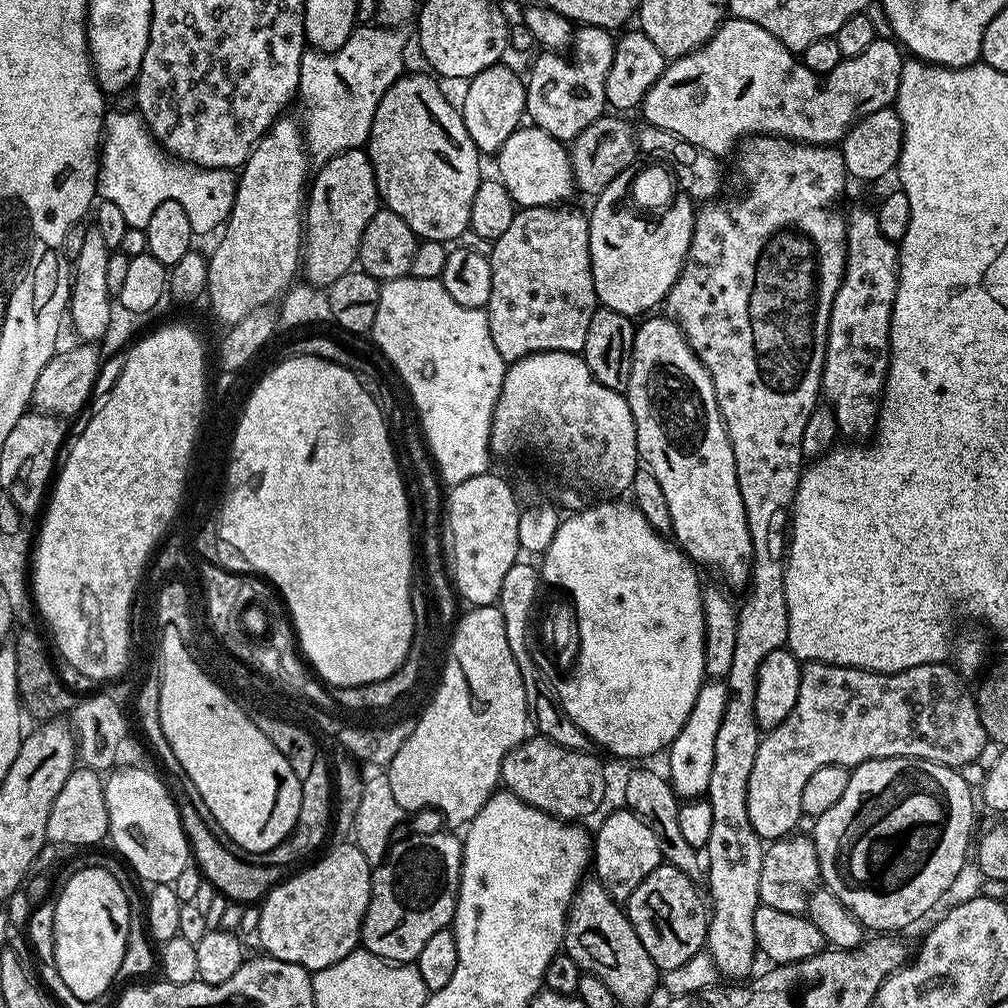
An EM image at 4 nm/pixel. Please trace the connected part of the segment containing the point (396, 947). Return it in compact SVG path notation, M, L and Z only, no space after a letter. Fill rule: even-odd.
M424 832L421 836L397 839L389 847L384 861L372 869L372 893L370 906L360 928L360 944L363 951L373 952L378 958L394 964L410 964L426 946L426 941L438 930L449 927L456 913L460 893L460 867L464 861L464 845L461 837L448 832Z

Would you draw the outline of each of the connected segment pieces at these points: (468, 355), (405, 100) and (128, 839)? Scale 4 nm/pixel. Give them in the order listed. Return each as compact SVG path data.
M409 274L401 280L381 283L378 314L372 323L370 336L376 339L381 354L396 367L397 374L404 379L416 403L416 412L420 415L419 427L441 481L448 486L461 484L466 482L466 478L489 471L490 430L498 394L502 394L506 361L502 354L498 354L494 338L490 338L487 311L458 306L458 302L446 294L439 280Z
M403 74L386 90L374 114L366 151L376 175L376 191L386 207L398 214L420 240L456 242L469 229L470 206L482 179L482 153L467 133L461 109L455 103L452 105L447 94L435 84L437 81L428 76Z
M147 767L116 768L107 773L104 797L108 810L108 836L123 863L141 881L148 880L149 885L172 884L190 864L190 849L167 783L150 771Z

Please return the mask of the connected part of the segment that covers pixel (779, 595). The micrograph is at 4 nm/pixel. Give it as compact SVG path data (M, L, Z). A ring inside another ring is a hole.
M753 136L751 138L745 139L743 143L739 145L738 153L740 152L740 172L744 175L744 180L748 183L748 193L745 194L741 200L716 200L713 204L705 203L703 207L699 209L696 213L696 221L694 222L694 230L692 231L692 241L690 242L690 250L688 251L688 257L684 260L684 265L682 266L682 270L678 274L678 278L674 282L674 286L668 292L668 298L666 301L666 312L669 317L675 319L676 323L680 325L680 328L684 332L684 337L688 339L689 346L692 347L693 350L696 351L696 356L700 359L701 362L706 366L706 370L710 374L710 378L714 382L714 394L718 398L718 410L722 414L722 418L724 419L724 425L726 426L726 430L728 431L728 437L730 438L730 442L732 443L732 449L734 450L734 466L736 467L736 473L738 474L738 490L742 494L742 502L744 503L744 509L746 510L746 522L750 526L750 538L752 539L752 579L750 581L750 593L752 592L752 597L749 598L745 604L742 604L742 607L738 612L738 638L734 641L734 666L730 666L730 674L726 678L726 683L728 685L728 701L726 702L726 714L722 716L722 726L718 726L718 738L714 738L714 770L710 770L710 786L708 787L706 793L706 799L710 802L710 810L714 810L714 826L710 826L710 842L708 843L706 849L706 876L708 872L708 888L712 894L712 900L710 896L710 919L708 922L708 938L706 941L706 951L709 956L712 957L713 962L716 963L717 969L721 973L725 972L726 975L729 976L729 981L732 982L740 982L745 979L744 975L747 974L748 971L752 968L752 963L755 960L758 960L758 949L756 946L756 939L754 938L754 914L760 909L760 879L762 878L762 858L764 857L764 849L766 847L765 841L760 839L760 835L756 833L754 830L754 826L750 826L750 814L746 812L746 792L748 787L750 786L750 770L754 770L754 758L758 754L758 746L760 745L760 741L762 739L762 729L760 723L758 722L758 718L756 717L756 710L754 706L754 694L755 691L758 690L758 668L762 666L762 661L765 660L769 654L774 654L774 650L778 650L779 648L785 647L788 643L788 611L786 610L786 590L784 589L784 561L788 555L788 541L790 539L790 509L792 503L794 502L794 498L796 497L796 491L798 490L798 486L800 485L800 474L802 469L806 464L806 457L802 454L802 430L806 430L806 418L810 418L810 414L812 411L816 409L818 406L818 401L822 396L822 389L820 387L820 379L822 378L822 370L824 369L824 359L826 358L826 342L828 341L828 327L830 326L830 310L834 304L834 294L838 294L838 286L841 282L844 281L844 263L846 262L846 258L848 257L848 243L846 242L846 220L843 215L840 216L836 213L835 204L839 202L840 195L844 192L844 180L846 181L846 173L844 171L844 153L841 151L839 147L829 146L827 144L799 144L796 140L785 140L782 136Z

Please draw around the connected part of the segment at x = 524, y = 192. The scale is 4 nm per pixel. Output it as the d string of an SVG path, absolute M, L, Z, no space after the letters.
M519 126L494 156L495 175L504 183L512 200L520 208L560 206L574 192L572 158L569 149L546 130L535 126Z

